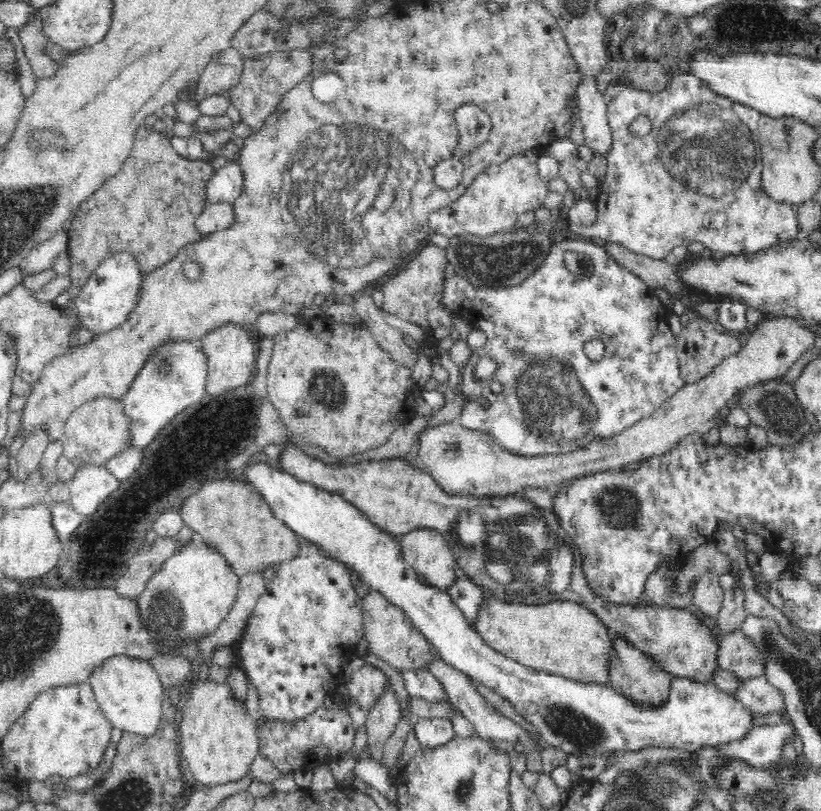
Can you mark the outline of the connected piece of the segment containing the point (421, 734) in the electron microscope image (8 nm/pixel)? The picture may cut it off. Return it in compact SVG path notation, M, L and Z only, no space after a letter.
M420 717L416 719L414 734L422 748L434 749L452 740L455 733L449 718Z

